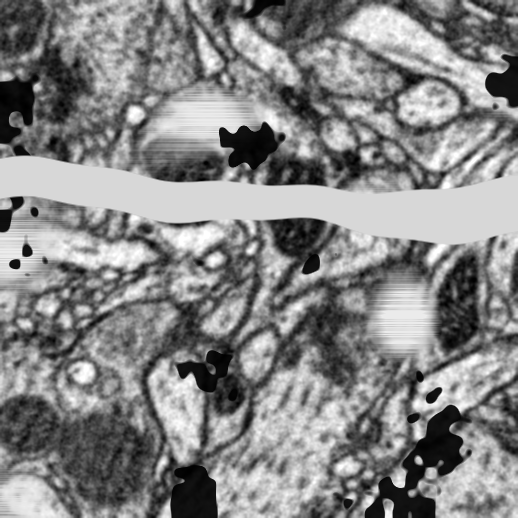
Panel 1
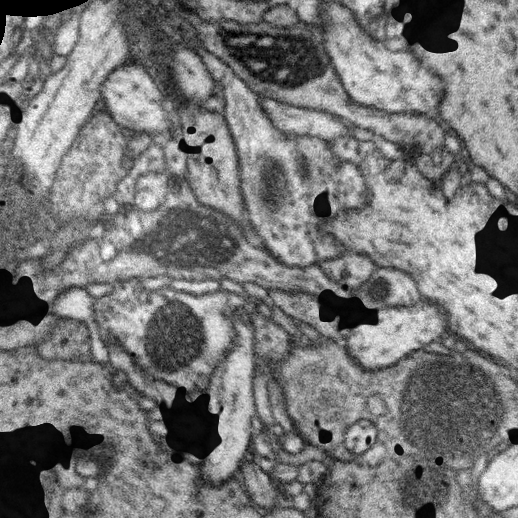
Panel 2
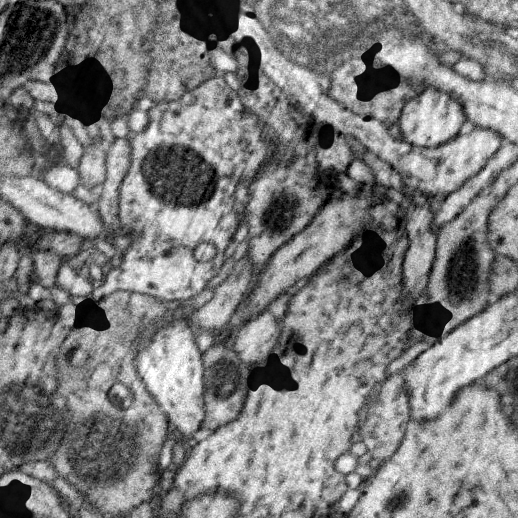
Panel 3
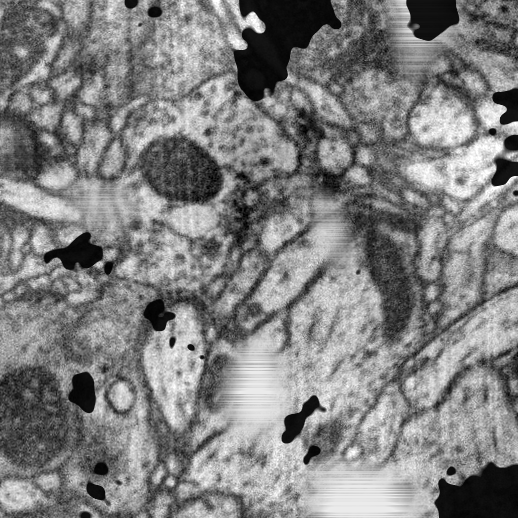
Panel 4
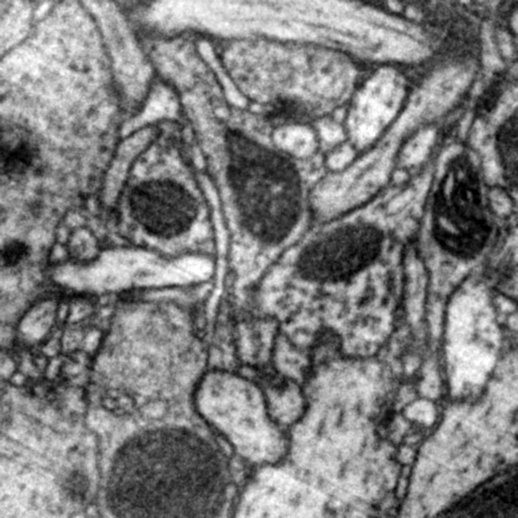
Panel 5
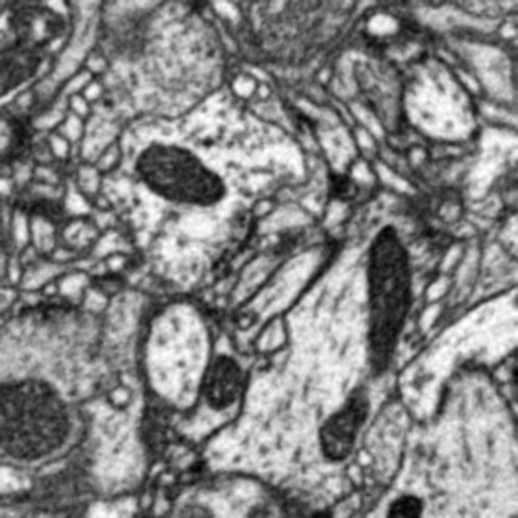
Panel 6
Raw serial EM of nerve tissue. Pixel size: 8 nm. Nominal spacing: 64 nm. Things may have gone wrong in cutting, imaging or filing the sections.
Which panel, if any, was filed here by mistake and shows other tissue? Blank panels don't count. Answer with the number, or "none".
none

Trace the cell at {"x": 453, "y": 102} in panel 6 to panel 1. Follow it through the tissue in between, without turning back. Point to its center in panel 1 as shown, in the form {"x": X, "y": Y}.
{"x": 429, "y": 104}

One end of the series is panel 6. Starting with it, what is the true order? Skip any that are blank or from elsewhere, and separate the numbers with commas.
6, 4, 3, 1, 2, 5

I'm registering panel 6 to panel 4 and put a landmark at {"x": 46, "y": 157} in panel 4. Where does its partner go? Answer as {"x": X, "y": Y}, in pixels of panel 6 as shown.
{"x": 49, "y": 153}

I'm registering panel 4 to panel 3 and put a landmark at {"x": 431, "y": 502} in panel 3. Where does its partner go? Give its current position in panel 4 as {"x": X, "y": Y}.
{"x": 428, "y": 500}

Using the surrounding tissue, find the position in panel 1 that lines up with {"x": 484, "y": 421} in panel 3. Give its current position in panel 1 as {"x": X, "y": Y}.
{"x": 487, "y": 442}

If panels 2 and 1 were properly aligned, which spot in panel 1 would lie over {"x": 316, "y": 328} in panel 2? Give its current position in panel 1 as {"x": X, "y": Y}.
{"x": 203, "y": 321}

